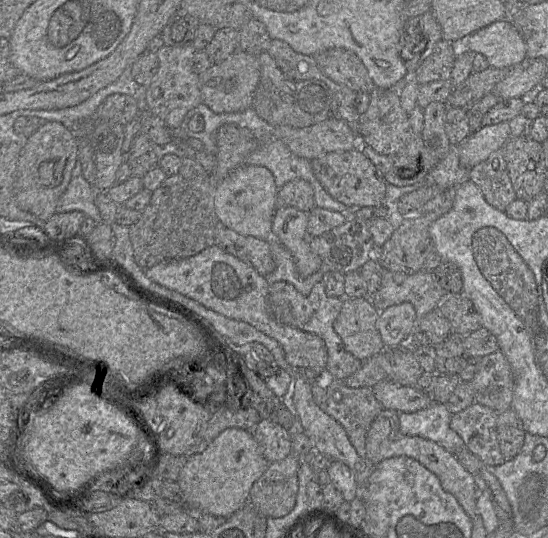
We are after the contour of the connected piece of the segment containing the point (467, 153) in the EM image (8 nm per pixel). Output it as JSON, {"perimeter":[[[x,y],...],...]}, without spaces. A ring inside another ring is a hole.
{"perimeter":[[[507,121],[494,125],[482,125],[458,145],[461,164],[468,169],[473,168],[495,151],[502,149],[510,137],[510,124]]]}

